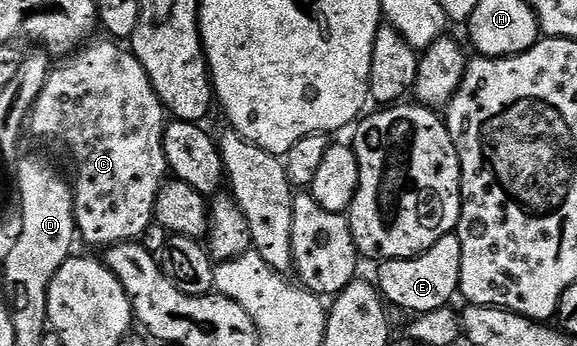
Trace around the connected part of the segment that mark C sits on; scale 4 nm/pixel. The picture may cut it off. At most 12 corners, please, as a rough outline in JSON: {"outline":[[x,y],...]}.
{"outline":[[97,39],[48,73],[30,132],[76,171],[76,230],[153,227],[166,109]]}

